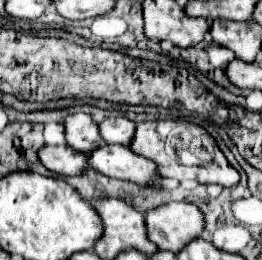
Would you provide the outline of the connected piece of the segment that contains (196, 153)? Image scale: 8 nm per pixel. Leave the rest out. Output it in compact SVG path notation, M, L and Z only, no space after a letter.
M154 120L154 122L140 122L136 128L136 136L130 144L130 150L142 154L156 162L158 172L164 178L174 180L196 180L200 184L220 184L220 186L234 186L240 182L240 174L232 168L218 148L216 140L202 128L192 122L184 120Z

